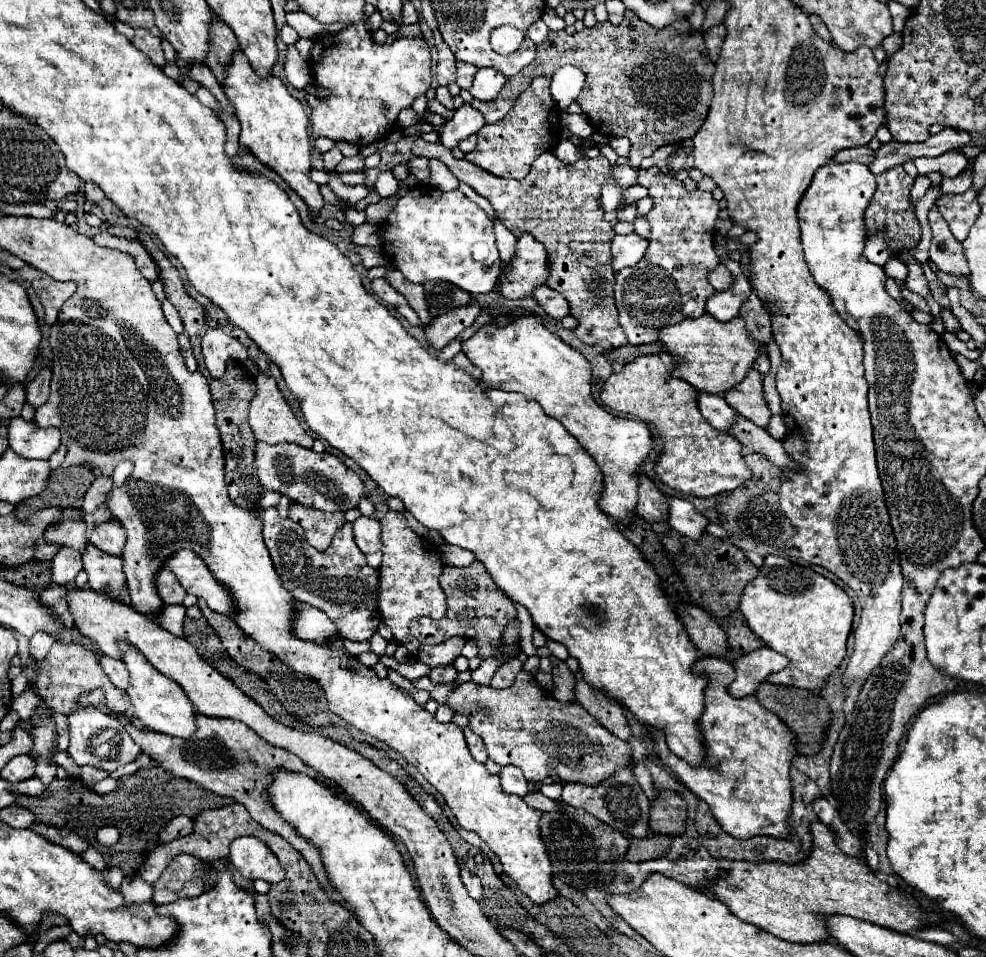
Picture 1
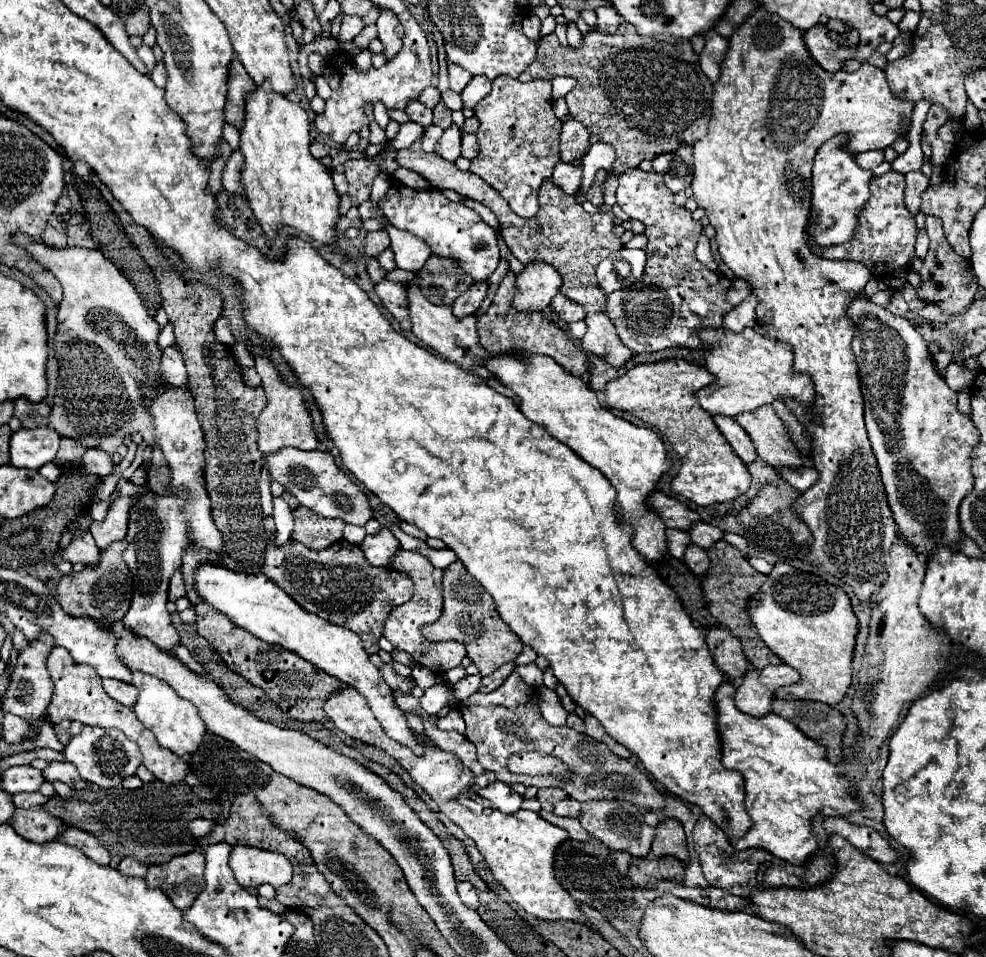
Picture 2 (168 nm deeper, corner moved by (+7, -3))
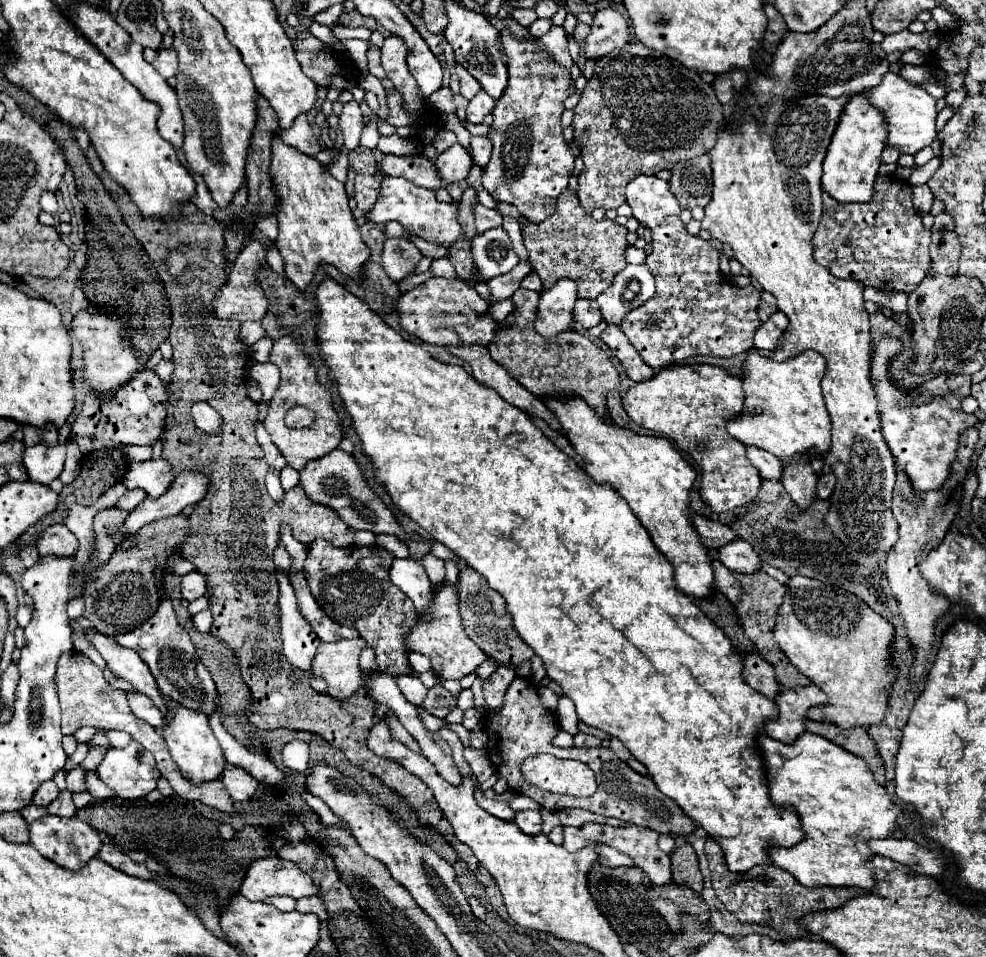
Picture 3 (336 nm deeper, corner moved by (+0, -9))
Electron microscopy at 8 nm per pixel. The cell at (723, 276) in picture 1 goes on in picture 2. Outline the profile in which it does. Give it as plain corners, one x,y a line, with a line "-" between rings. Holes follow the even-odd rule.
731,280
731,282
733,282
733,286
725,292
725,300
729,300
731,306
737,306
751,294
751,288
749,288
747,282
745,282
745,288
739,286
739,280

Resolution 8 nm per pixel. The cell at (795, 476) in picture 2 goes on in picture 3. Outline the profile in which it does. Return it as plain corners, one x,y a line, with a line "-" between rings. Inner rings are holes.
824,474
822,478
818,478
818,488
816,488
816,494
820,500
828,500
832,490
834,490
834,484
836,484
836,476
834,474

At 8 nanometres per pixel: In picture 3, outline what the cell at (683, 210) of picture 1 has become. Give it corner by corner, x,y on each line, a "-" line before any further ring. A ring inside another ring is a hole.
638,176
626,186
626,198
634,212
634,218
650,228
652,232
652,252
646,256
646,266
656,280
656,296
644,306
632,310
620,330
626,334
630,344
638,350
642,360
652,368
670,368
690,356
736,356
754,348
754,334
760,326
758,304
760,292
754,286
734,286
718,268
718,250
710,242
698,236
690,236
680,220
680,206
672,196
668,182
656,176

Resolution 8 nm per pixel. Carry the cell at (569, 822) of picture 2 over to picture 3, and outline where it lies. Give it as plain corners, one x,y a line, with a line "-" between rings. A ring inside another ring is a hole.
596,844
594,848
600,852
600,862
602,862
602,866
608,866
608,868
620,868
620,866
632,868
632,866
634,866
634,860
632,860
632,858
620,854
618,850
614,850
614,848
610,848
610,846

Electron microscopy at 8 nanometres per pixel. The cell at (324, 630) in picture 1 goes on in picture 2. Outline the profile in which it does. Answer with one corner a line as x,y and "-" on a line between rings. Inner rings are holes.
201,564
195,572
195,588
199,596
217,612
225,614
233,624
251,632
267,644
277,644
289,652
299,654
307,662
335,676
343,684
357,688
369,702
369,708
377,716
383,730
397,742
413,748
415,754
421,754
421,746
415,742
411,728
407,726
405,714
397,708
391,688
379,676
377,666
371,664
369,656
363,650
363,644
355,632
345,626
337,626
329,620
321,620
311,612
305,612
293,598
289,598
277,584
273,584
265,574
245,574
233,572
213,564

